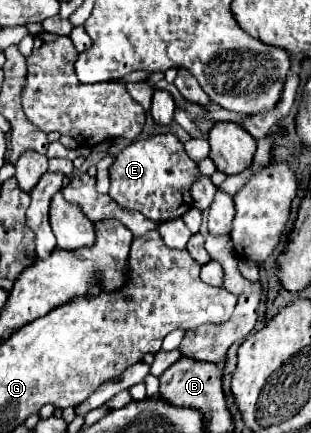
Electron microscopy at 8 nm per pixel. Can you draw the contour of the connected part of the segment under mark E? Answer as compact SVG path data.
M152 135L148 139L136 139L124 147L108 169L110 173L110 197L122 207L140 211L144 217L156 223L182 217L192 207L190 189L198 181L198 167L186 155L184 145L172 135Z

